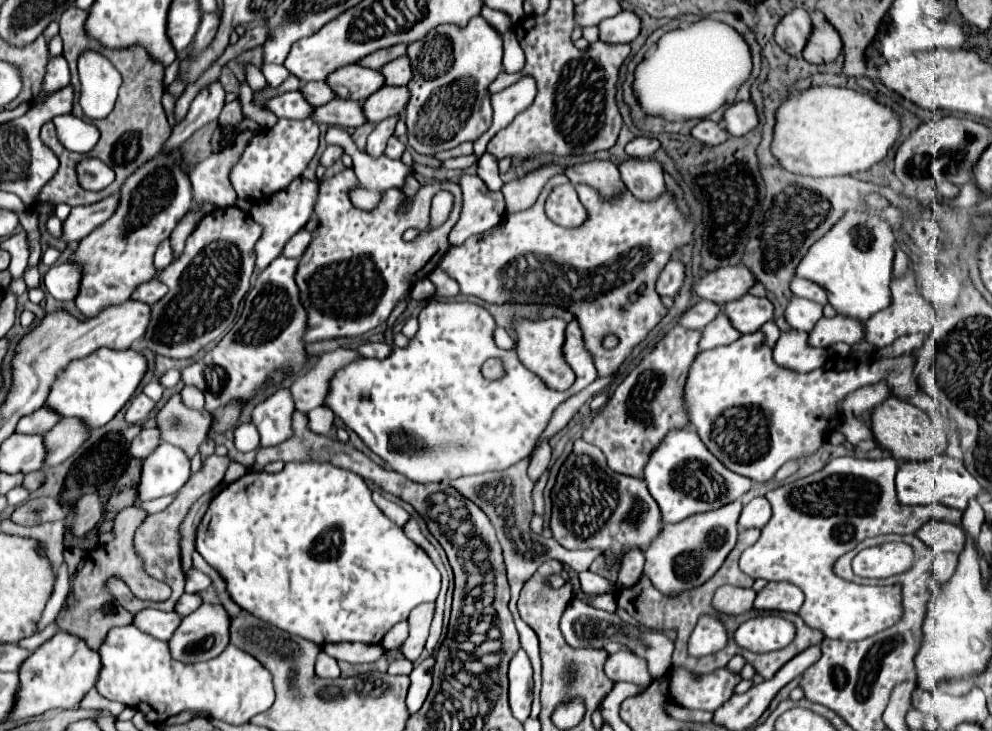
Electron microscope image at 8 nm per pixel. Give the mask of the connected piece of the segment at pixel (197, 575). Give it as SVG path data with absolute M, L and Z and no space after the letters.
M191 568L187 572L185 593L197 593L200 592L199 589L205 586L211 585L211 580L205 574Z

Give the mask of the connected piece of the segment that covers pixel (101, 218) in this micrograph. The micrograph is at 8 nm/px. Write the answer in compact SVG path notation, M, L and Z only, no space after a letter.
M112 194L106 200L100 200L90 206L72 208L70 216L62 222L62 242L78 242L86 234L90 234L96 226L106 222L118 206L118 194Z

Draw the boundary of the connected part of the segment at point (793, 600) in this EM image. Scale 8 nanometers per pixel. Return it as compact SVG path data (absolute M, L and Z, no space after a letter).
M770 582L764 586L754 602L758 610L780 610L780 612L798 612L804 604L804 594L798 586L788 582Z

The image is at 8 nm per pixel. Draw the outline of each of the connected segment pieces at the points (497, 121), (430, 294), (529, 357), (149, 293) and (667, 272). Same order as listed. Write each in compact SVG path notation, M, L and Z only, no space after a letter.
M524 76L524 80L518 80L506 90L492 94L494 120L492 120L492 126L474 142L476 156L482 156L486 152L486 144L490 142L490 138L496 132L500 132L504 126L508 126L518 112L528 108L534 102L534 96L536 96L536 86L534 86L532 76Z
M422 278L422 280L418 280L418 282L414 284L414 288L412 288L410 296L412 296L414 300L434 298L434 296L436 296L436 288L434 288L434 284L432 284L428 278Z
M550 318L550 320L542 320L542 322L520 320L520 322L514 324L518 358L522 360L522 364L526 364L528 370L532 370L536 376L540 376L542 382L546 382L554 390L566 390L576 380L576 374L568 366L564 352L562 352L562 348L564 348L564 328L566 328L566 322L562 322L558 318Z
M154 278L154 280L138 286L138 290L132 294L132 298L134 298L134 300L140 300L140 302L146 302L146 304L152 306L152 304L156 304L162 296L166 296L166 292L168 292L166 284L162 284L158 278Z
M670 260L658 278L658 294L674 298L680 292L684 278L684 264L678 260Z

